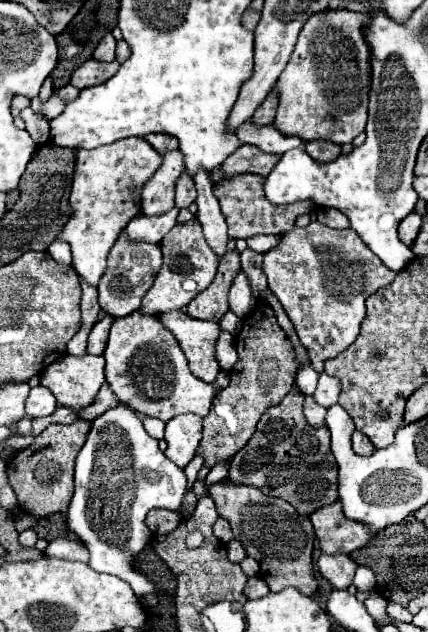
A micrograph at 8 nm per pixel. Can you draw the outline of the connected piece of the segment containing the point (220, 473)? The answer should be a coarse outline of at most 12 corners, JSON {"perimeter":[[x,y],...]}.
{"perimeter":[[218,462],[206,476],[206,484],[228,478],[228,462]]}

